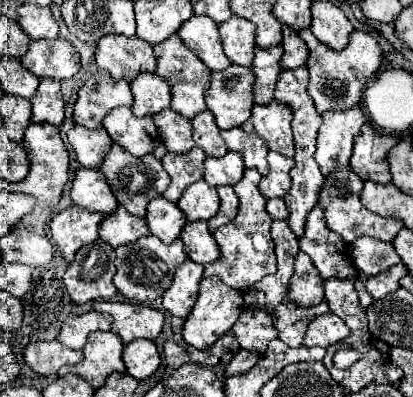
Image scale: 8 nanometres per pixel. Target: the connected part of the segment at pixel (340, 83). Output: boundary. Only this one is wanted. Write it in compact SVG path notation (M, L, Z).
M302 30L300 38L306 42L310 50L308 58L308 72L310 72L310 82L308 82L308 94L316 104L316 110L320 114L328 110L350 110L362 100L362 92L370 78L376 74L376 70L382 64L382 48L378 46L376 38L372 38L368 32L354 30L350 36L350 44L336 52L326 48L322 42L314 38L310 30Z

